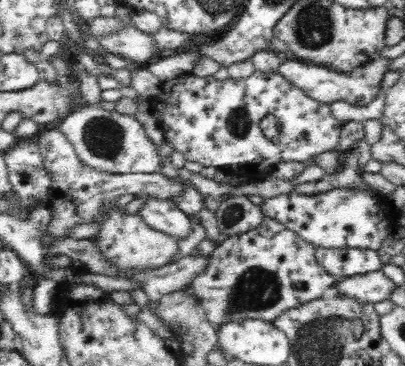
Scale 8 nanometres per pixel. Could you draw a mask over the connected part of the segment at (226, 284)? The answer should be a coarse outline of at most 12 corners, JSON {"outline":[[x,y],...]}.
{"outline":[[273,210],[211,241],[181,290],[213,329],[331,293],[338,277]]}

